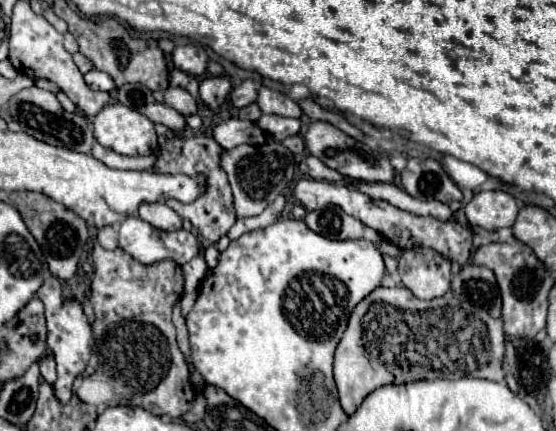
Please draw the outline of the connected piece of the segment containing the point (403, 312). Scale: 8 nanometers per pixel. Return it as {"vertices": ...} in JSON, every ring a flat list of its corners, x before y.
{"vertices":[[376,287,368,297,364,297,354,307,354,313,350,315,348,327,344,331,344,337,340,339,340,343,336,347,336,355,334,355,334,379,336,379,336,385,338,385,338,395,340,395,342,407,344,407,344,411,348,415,352,415,368,393,372,393,374,389,378,389,382,385,388,385,388,383,406,383,406,379,408,381,420,381,420,379,432,381,432,379,458,379,458,377,480,377,480,379,490,379,490,381,502,381,504,379,504,375,500,371,502,357,504,357,504,329,502,329,502,321,500,319,492,319,484,309,474,309,470,303,460,303,458,299,448,299,448,297,438,297,438,299,422,301,422,299,414,297,406,287,394,287,394,289]]}

